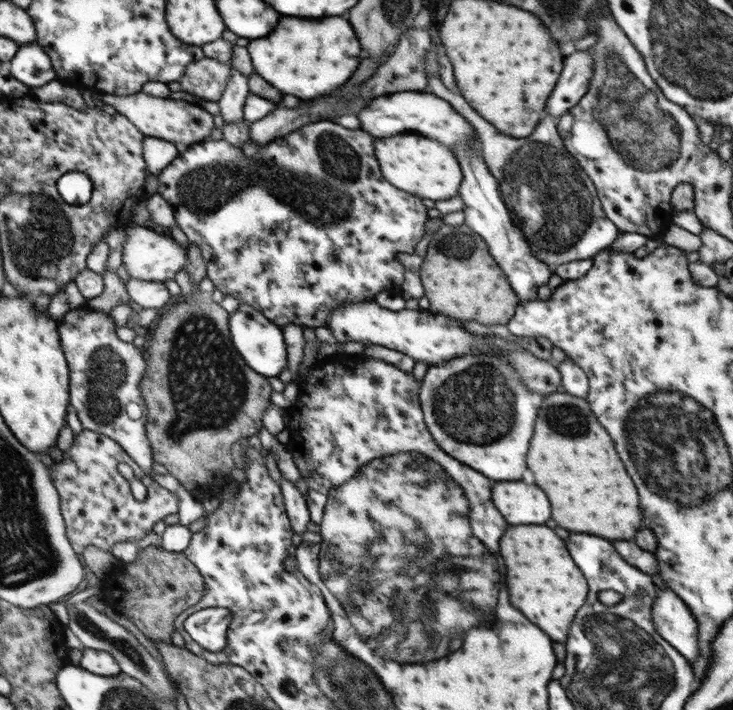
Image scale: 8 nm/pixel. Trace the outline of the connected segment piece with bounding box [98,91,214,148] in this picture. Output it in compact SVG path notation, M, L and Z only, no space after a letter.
M144 91L129 95L103 93L98 97L105 104L114 106L117 112L128 118L144 136L161 138L178 145L180 148L186 148L208 139L212 128L214 128L214 116L199 104L171 99L170 97L158 98L146 94Z

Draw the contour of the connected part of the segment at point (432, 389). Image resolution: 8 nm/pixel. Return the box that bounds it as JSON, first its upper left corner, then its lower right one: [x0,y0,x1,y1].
[419,353,545,480]

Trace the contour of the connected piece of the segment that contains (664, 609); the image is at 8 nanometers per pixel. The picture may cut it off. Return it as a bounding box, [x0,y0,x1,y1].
[652,588,700,663]

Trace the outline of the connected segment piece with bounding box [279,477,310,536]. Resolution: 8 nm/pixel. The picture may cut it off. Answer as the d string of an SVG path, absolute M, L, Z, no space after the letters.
M282 477L279 488L283 494L286 512L294 533L306 533L306 525L310 521L309 508L305 496L296 488L295 483Z

